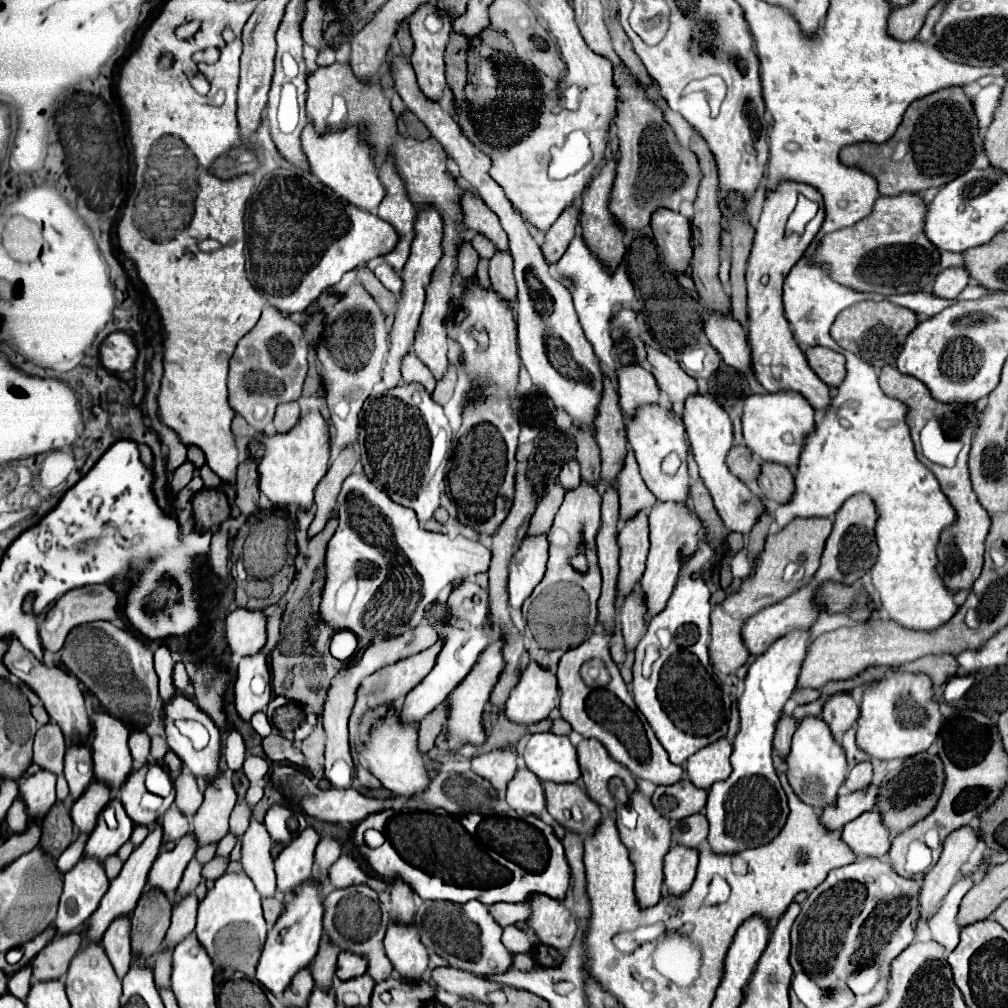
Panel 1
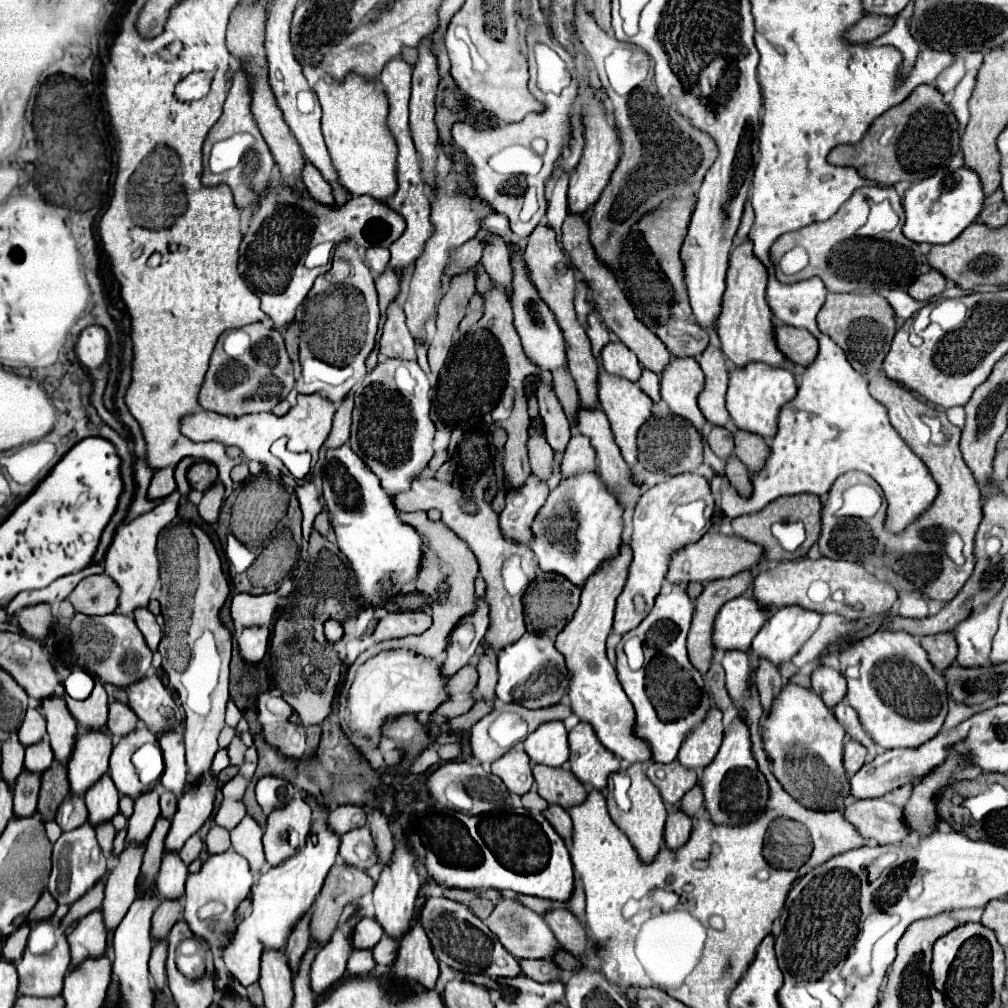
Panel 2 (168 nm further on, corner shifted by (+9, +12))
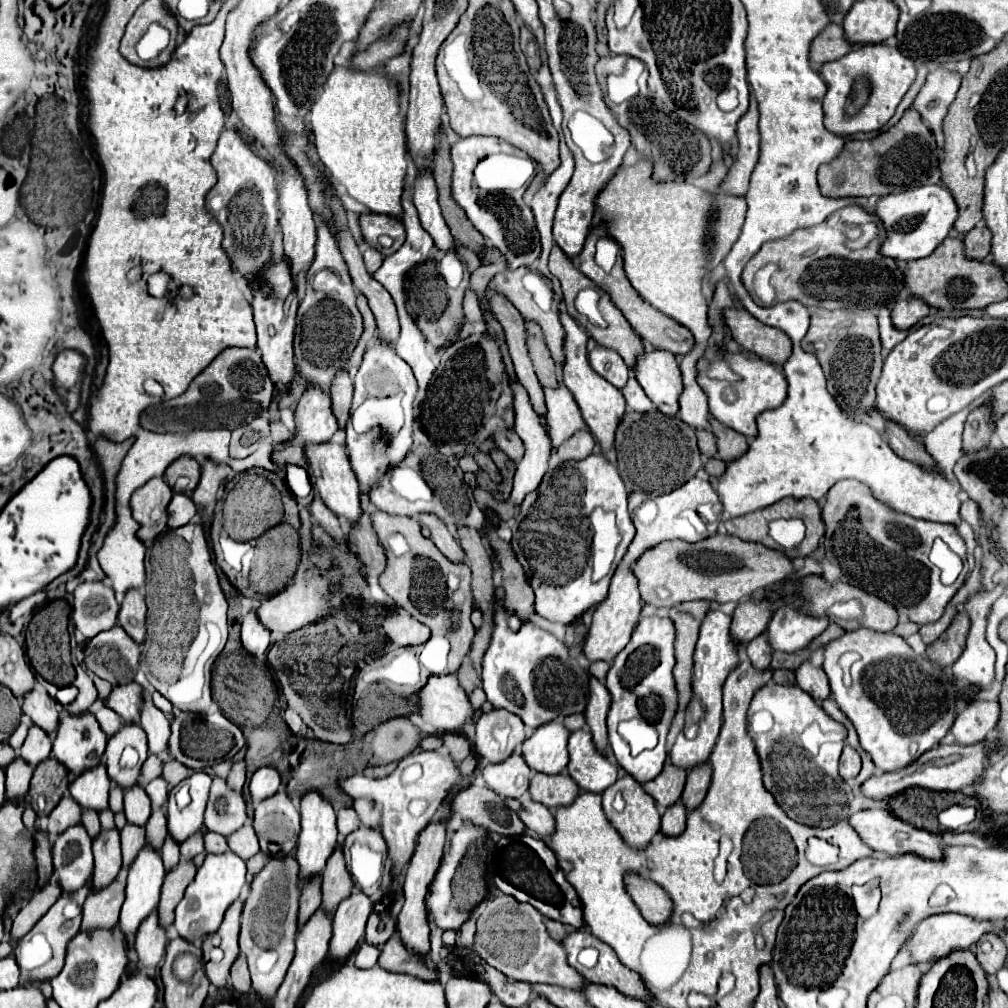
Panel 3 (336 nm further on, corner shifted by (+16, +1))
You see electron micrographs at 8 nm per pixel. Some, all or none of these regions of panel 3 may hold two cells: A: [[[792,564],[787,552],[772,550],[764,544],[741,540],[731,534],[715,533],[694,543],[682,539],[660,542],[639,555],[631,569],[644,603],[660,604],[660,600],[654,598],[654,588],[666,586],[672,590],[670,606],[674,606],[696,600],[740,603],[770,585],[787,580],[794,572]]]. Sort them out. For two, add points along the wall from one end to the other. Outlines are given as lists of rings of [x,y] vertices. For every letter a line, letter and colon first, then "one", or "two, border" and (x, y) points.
A: one

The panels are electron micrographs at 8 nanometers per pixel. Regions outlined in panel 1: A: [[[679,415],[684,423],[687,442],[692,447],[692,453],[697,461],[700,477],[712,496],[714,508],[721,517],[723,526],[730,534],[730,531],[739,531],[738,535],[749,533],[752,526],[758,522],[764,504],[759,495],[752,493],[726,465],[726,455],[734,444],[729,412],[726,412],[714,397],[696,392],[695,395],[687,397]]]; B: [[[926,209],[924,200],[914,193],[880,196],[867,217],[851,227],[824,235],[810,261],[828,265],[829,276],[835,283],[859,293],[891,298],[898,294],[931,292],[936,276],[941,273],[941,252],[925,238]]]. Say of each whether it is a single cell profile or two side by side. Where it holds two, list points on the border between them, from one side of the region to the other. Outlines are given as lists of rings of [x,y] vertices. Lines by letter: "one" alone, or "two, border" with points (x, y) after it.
A: one
B: one

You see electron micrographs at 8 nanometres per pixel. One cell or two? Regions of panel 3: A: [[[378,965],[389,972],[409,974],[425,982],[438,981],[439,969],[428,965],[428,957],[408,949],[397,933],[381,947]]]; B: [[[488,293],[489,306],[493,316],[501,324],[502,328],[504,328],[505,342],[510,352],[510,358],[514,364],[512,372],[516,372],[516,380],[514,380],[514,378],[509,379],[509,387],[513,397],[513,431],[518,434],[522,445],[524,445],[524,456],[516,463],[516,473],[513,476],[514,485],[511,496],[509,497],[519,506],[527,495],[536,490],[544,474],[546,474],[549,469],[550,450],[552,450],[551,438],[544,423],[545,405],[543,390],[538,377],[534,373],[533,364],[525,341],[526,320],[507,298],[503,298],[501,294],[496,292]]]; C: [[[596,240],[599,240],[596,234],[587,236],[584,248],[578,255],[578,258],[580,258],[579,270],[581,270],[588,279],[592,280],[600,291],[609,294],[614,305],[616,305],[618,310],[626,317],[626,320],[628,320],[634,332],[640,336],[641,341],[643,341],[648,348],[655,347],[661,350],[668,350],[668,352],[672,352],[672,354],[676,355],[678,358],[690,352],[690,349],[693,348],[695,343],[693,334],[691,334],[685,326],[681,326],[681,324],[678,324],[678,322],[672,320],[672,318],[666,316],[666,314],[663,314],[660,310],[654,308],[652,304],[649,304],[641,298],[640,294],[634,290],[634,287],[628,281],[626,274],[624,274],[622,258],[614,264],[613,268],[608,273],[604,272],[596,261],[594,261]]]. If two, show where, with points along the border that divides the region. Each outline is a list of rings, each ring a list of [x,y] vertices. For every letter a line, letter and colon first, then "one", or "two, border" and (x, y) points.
A: one
B: two, border (516, 379), (527, 391), (532, 407), (543, 420)
C: one

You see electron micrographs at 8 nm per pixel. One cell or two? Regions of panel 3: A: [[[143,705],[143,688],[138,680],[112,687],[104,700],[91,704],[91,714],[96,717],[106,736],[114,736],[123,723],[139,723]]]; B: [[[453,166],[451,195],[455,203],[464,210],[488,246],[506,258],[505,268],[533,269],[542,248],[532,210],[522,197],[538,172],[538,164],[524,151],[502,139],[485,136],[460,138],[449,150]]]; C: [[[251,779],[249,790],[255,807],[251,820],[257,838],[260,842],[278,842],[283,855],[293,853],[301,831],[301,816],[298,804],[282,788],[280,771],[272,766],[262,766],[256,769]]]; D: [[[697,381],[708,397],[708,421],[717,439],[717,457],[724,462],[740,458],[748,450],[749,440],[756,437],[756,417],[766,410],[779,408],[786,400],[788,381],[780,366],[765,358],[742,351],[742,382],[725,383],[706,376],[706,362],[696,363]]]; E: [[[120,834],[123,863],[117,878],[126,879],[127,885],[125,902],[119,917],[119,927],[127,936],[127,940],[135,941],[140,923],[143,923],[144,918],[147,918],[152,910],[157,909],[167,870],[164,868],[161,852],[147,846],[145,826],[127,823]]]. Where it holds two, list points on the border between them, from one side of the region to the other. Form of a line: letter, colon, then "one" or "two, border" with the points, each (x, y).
A: two, border (100, 702), (110, 707), (123, 722)
B: one
C: two, border (281, 788), (267, 797), (254, 806)
D: two, border (709, 415), (735, 429), (748, 440)
E: two, border (146, 845), (133, 858), (127, 868), (126, 878)

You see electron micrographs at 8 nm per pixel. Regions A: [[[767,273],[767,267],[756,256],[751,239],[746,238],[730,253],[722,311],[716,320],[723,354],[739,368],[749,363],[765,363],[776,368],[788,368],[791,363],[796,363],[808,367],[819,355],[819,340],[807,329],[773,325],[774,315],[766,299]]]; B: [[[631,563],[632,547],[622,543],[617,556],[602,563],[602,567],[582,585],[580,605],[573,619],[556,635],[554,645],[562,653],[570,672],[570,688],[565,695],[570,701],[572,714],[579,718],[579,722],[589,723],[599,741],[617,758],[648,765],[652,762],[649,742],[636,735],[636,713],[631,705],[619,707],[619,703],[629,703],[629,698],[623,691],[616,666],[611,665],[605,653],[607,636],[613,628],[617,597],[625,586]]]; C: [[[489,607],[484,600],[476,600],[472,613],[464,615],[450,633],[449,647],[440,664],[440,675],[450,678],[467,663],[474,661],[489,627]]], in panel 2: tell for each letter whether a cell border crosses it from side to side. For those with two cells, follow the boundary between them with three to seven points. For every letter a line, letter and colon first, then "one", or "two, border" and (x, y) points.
A: two, border (776, 326), (774, 328), (774, 337), (778, 348), (791, 362)
B: one
C: one

